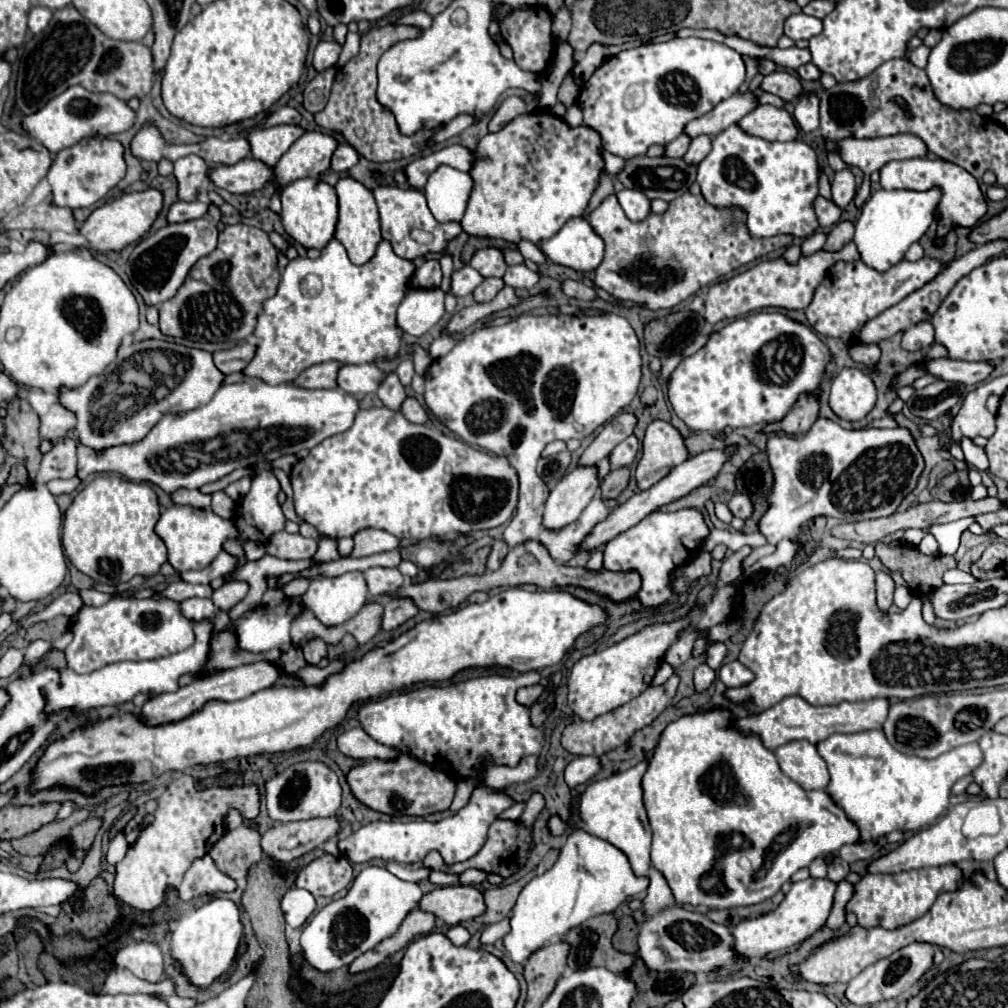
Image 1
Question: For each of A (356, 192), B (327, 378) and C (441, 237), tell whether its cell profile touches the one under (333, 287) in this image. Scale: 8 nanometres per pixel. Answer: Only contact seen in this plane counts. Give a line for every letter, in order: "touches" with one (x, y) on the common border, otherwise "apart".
A: touches (349, 257)
B: touches (315, 364)
C: touches (395, 253)

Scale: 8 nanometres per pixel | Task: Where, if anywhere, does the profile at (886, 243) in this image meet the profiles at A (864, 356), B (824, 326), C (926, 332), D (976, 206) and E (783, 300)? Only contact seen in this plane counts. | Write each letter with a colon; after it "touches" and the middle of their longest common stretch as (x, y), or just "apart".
A: apart
B: touches (875, 269)
C: apart
D: touches (918, 191)
E: touches (856, 248)

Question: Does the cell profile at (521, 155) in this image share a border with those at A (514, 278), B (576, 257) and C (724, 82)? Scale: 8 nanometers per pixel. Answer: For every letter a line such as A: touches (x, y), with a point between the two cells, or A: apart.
A: apart
B: touches (559, 229)
C: touches (597, 132)

